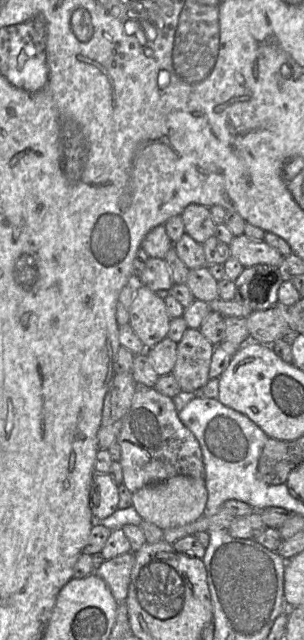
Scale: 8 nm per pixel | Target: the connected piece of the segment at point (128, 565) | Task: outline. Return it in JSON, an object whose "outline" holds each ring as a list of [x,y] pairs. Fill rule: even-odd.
{"outline":[[[128,552],[105,560],[93,572],[105,581],[114,599],[119,604],[126,600],[134,562],[134,553]]]}

